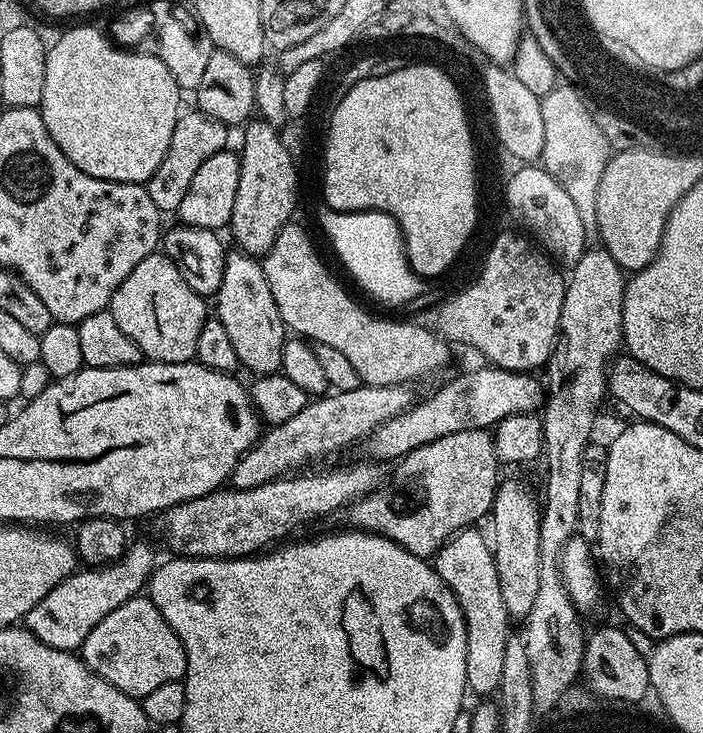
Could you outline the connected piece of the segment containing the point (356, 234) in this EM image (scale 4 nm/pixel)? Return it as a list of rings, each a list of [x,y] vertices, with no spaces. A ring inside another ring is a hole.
[[[323,207],[320,224],[335,252],[353,278],[374,298],[390,306],[414,301],[424,290],[425,281],[410,267],[404,237],[392,216],[384,212],[342,212]]]

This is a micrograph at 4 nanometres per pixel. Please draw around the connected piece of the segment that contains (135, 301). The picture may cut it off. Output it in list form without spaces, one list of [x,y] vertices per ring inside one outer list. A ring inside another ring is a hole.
[[[157,250],[130,270],[126,282],[114,294],[110,311],[118,330],[133,340],[149,361],[186,364],[196,360],[198,334],[202,334],[204,321],[210,316],[209,305],[207,308],[204,304],[205,297],[186,286],[186,278],[182,278],[172,259]]]

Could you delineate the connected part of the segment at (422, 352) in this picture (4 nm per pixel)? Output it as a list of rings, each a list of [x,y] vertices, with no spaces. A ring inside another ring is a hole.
[[[296,222],[288,223],[278,238],[274,238],[274,246],[270,246],[262,263],[285,329],[292,331],[293,328],[297,337],[309,342],[334,346],[334,350],[341,352],[354,365],[354,370],[358,370],[364,384],[411,385],[412,380],[420,380],[447,366],[449,341],[420,324],[411,324],[408,320],[383,320],[359,308],[348,297],[347,290],[328,273],[311,238]]]

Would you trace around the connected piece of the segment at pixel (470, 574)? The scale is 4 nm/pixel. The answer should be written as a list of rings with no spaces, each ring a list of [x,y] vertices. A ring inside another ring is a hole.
[[[479,527],[464,528],[451,536],[434,557],[434,567],[456,596],[458,606],[464,615],[466,626],[466,678],[467,691],[476,698],[488,698],[499,693],[502,669],[506,655],[506,642],[510,638],[506,606],[502,603],[502,589],[498,586],[498,570],[494,566],[492,545],[487,535],[480,533]]]

